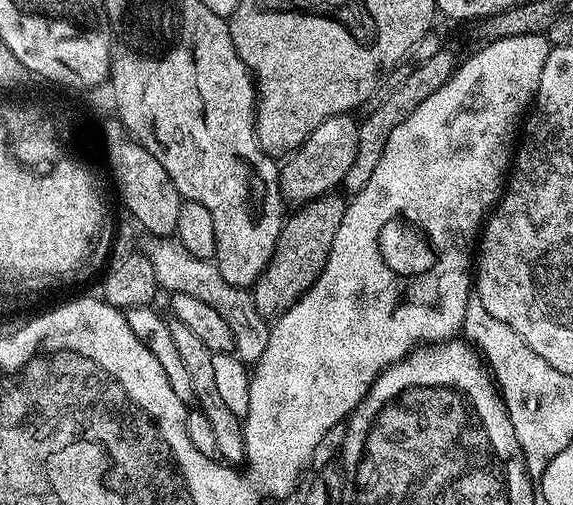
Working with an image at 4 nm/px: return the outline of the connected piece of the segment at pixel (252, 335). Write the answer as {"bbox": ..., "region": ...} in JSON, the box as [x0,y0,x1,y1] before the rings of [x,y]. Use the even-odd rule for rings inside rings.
{"bbox":[146,242,270,366],"region":[[[156,242],[152,249],[147,249],[146,255],[154,266],[156,283],[163,291],[165,288],[165,293],[191,294],[193,298],[206,302],[206,306],[218,310],[222,318],[226,318],[226,326],[230,326],[232,331],[232,347],[237,359],[252,366],[262,358],[268,345],[270,324],[266,317],[258,314],[251,291],[230,286],[213,261],[194,258],[194,254],[187,252],[178,242]]]}

